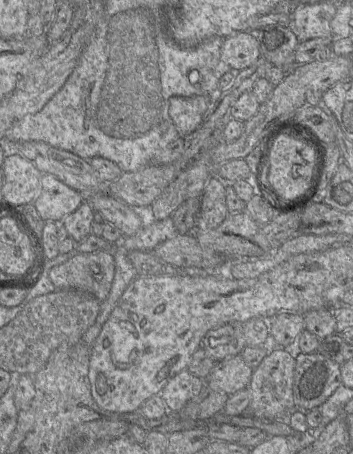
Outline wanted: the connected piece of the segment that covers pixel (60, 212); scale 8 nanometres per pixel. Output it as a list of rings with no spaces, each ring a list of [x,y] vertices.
[[[43,174],[41,192],[33,205],[44,221],[60,224],[84,201],[85,197],[81,192],[69,187],[52,174]]]

